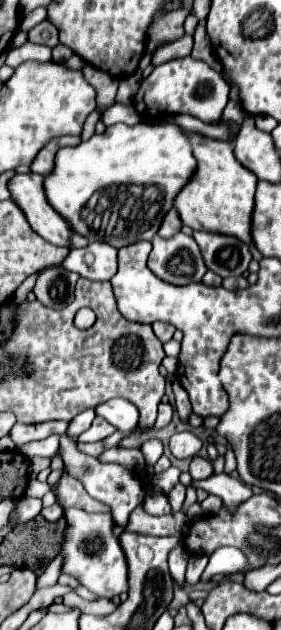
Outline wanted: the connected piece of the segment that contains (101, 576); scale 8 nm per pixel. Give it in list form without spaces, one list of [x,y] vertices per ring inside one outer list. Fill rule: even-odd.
[[[76,507],[64,511],[66,529],[62,541],[62,571],[74,575],[84,587],[98,593],[100,597],[114,597],[128,589],[128,563],[120,547],[120,539],[114,537],[112,513],[88,513]]]

